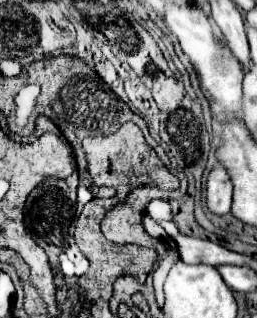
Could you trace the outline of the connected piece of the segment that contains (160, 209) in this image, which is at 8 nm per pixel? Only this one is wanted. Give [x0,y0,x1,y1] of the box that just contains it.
[147,200,173,220]

